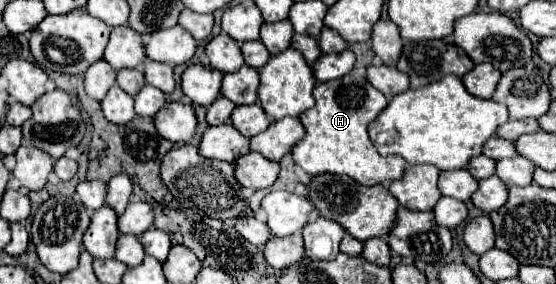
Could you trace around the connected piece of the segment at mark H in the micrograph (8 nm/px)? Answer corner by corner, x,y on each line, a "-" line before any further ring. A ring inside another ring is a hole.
346,75
334,81
316,83
314,99
316,105
298,117
306,129
306,137
302,137
302,141
292,149
294,161
306,173
340,173
354,177
360,185
386,185
388,181
402,177
404,159
398,155
382,157
366,133
368,123
388,103
378,89
374,89
364,77

